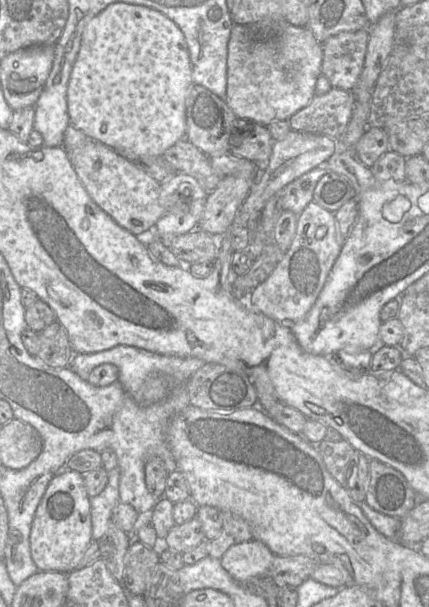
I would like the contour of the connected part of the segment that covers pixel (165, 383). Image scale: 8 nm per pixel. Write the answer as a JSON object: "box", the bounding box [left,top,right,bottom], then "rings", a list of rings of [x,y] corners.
{"box":[69,345,206,405],"rings":[[[118,345],[100,352],[75,354],[69,366],[80,378],[87,380],[90,372],[103,363],[118,368],[118,381],[128,396],[139,405],[151,405],[163,400],[173,387],[184,384],[196,370],[206,364],[199,358],[161,355],[134,346]]]}

